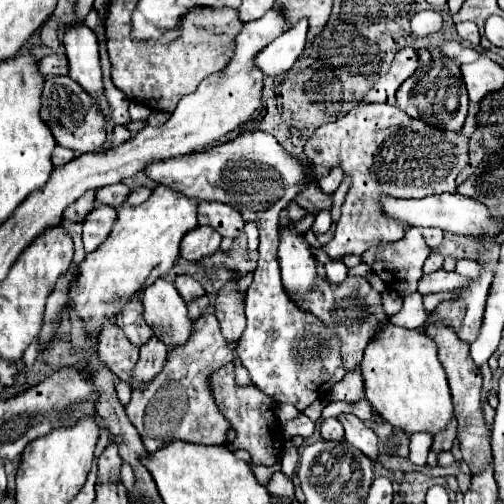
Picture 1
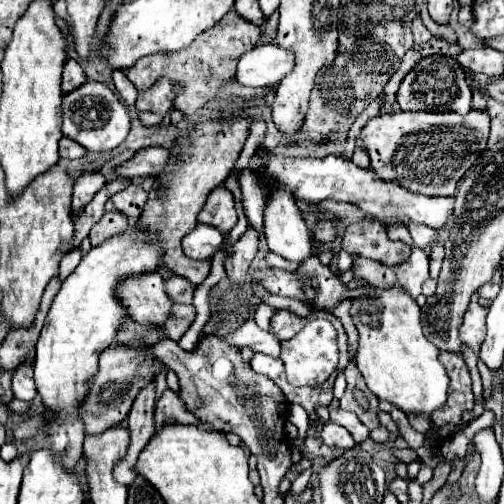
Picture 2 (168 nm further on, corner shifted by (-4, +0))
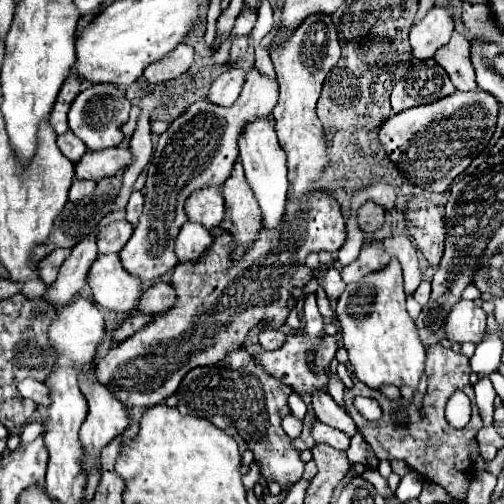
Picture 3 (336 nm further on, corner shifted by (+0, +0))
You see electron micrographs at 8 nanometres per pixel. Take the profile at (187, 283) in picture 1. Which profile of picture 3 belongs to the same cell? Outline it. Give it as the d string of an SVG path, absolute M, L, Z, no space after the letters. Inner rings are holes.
M158 282L154 286L150 286L142 298L140 298L140 306L138 312L146 312L146 314L158 314L162 310L170 310L176 302L176 290L170 282Z

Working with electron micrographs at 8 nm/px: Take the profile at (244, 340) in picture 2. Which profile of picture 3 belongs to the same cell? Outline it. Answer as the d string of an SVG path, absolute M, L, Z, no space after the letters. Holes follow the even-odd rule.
M262 330L260 336L258 336L260 346L264 350L276 350L276 348L280 348L282 342L284 342L284 338L286 338L286 334L280 332L280 330Z

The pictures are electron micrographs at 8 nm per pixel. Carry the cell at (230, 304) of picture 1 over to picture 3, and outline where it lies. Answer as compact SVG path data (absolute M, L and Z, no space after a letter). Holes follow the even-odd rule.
M240 162L234 164L230 178L224 182L222 194L226 200L226 216L222 228L230 230L236 242L236 248L230 256L232 262L240 262L246 250L250 250L250 244L254 244L254 240L262 230L262 212L244 178Z

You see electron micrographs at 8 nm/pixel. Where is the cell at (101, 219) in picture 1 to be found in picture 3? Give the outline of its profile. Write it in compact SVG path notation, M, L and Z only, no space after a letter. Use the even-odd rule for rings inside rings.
M114 220L108 226L100 228L98 232L98 252L100 254L110 254L110 252L120 252L122 246L128 242L132 236L132 224L126 220Z

